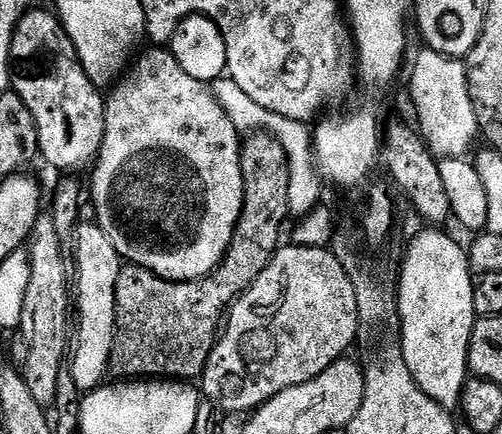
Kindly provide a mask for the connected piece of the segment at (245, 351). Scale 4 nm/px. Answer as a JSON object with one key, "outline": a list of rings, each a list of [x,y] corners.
{"outline":[[[282,245],[273,254],[267,269],[259,273],[259,277],[229,308],[223,330],[201,374],[200,390],[208,402],[217,404],[227,413],[252,413],[271,401],[271,397],[283,393],[283,389],[319,377],[323,369],[348,352],[345,350],[359,339],[360,329],[361,314],[355,285],[332,250],[329,247]]]}

